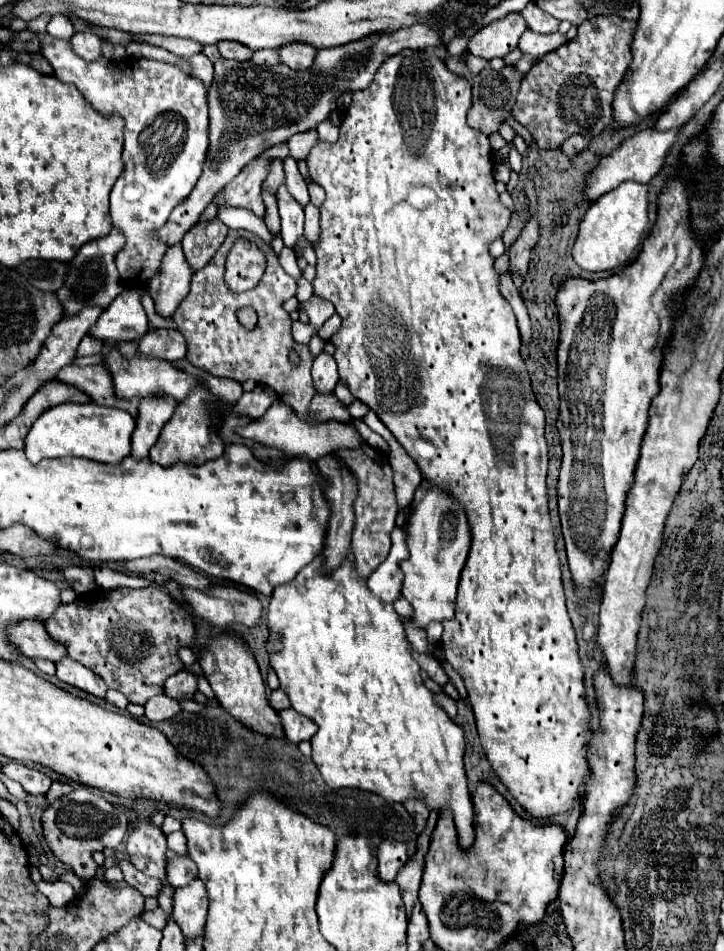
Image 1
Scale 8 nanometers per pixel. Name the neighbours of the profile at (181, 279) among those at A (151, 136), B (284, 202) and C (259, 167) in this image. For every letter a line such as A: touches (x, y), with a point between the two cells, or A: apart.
A: touches (157, 267)
B: apart
C: apart

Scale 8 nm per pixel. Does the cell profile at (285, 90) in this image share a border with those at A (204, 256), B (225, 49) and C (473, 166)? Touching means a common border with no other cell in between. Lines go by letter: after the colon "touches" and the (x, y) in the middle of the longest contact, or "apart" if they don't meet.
A: touches (189, 229)
B: touches (234, 59)
C: touches (383, 62)

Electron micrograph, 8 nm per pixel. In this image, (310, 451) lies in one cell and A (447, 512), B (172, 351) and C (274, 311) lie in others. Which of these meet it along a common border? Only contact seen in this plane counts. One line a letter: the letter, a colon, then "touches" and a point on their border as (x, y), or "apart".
A: apart
B: apart
C: touches (295, 413)

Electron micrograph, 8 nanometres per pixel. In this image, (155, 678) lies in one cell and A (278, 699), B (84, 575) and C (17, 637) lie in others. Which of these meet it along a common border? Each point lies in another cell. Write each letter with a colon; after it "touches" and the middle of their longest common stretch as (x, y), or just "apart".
A: apart
B: touches (88, 592)
C: touches (54, 638)

